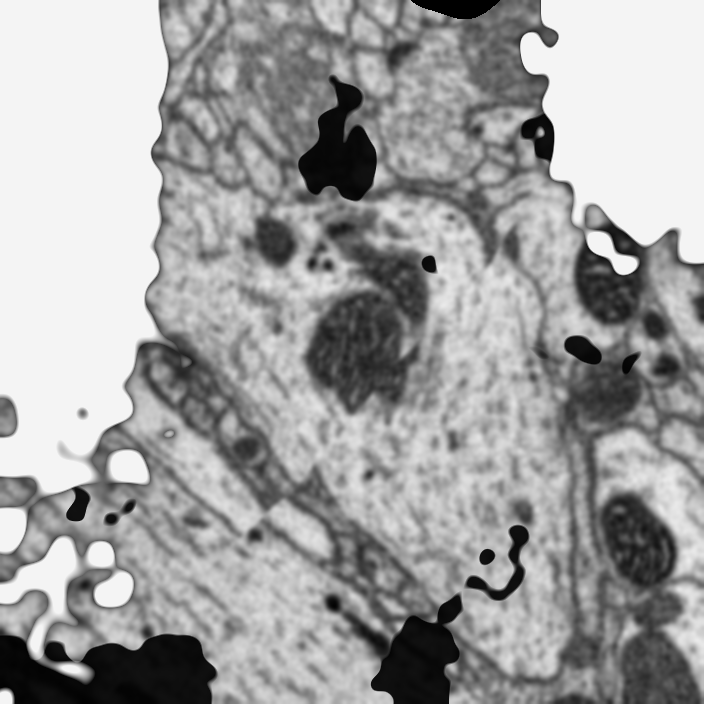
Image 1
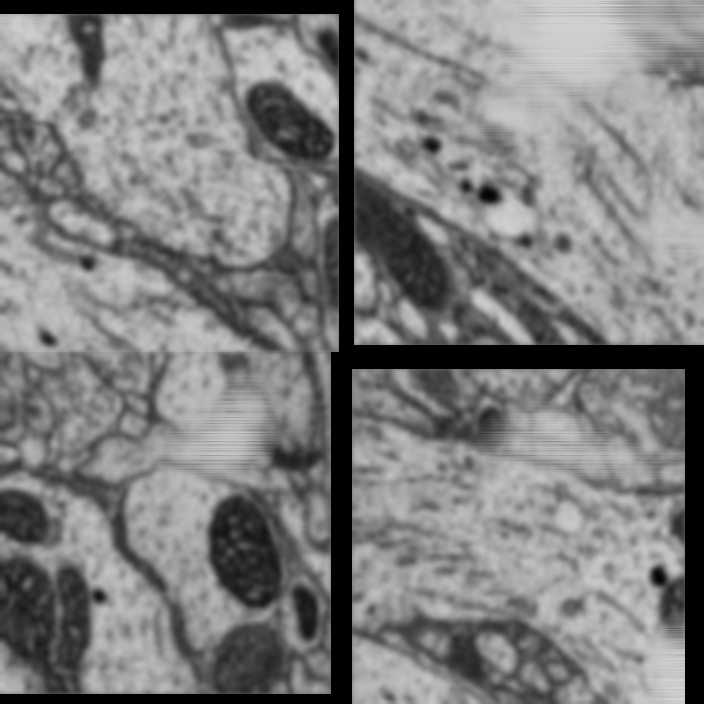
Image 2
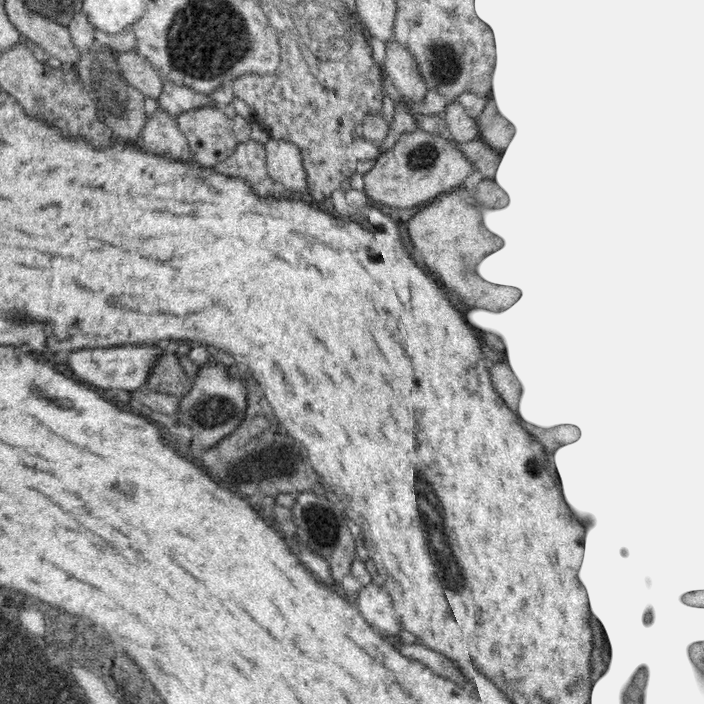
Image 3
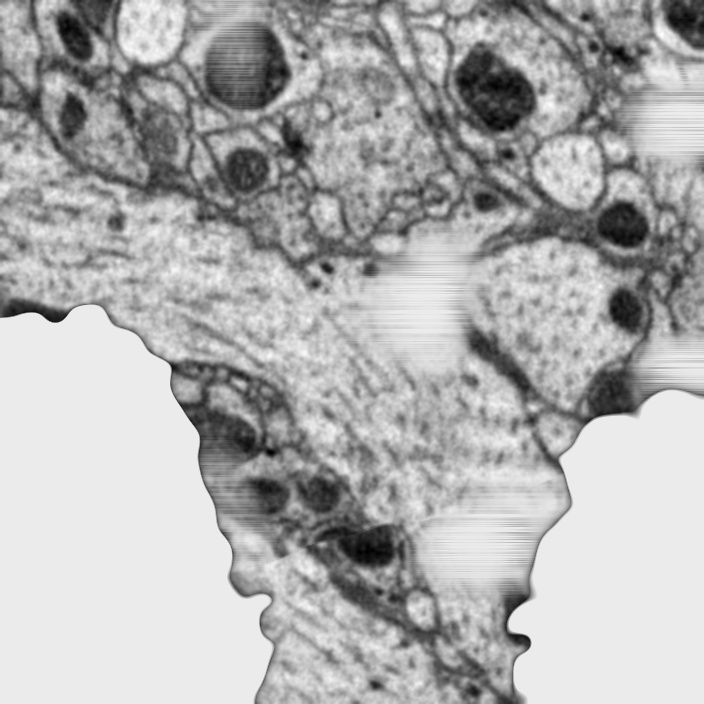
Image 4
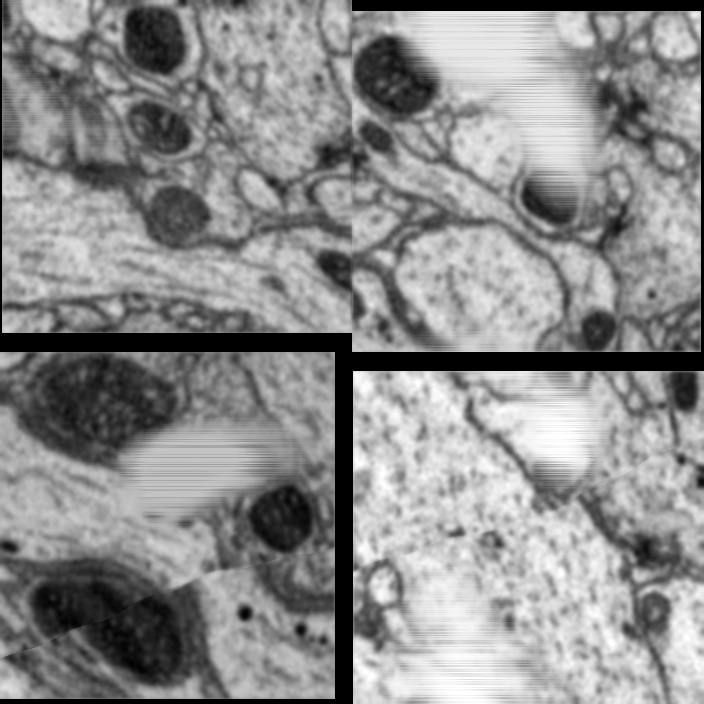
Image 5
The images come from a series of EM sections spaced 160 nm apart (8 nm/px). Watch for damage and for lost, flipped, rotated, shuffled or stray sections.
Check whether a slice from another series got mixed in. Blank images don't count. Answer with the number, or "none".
none

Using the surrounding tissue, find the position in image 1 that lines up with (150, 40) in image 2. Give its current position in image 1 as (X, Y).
(471, 449)

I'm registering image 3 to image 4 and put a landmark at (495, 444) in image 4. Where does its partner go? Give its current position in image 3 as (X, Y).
(428, 381)

